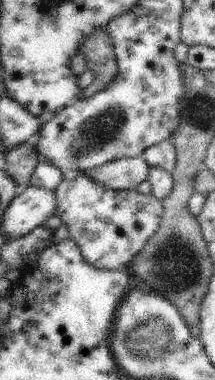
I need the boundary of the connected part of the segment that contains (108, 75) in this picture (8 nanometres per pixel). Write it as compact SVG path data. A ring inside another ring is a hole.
M96 27L92 35L84 39L78 54L88 59L86 69L94 71L96 77L92 84L80 94L82 98L92 98L97 92L104 91L109 82L118 77L118 63L112 39L104 27Z

